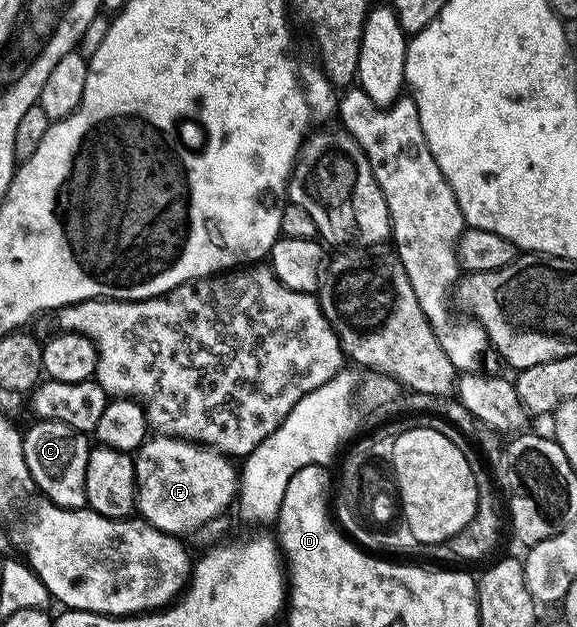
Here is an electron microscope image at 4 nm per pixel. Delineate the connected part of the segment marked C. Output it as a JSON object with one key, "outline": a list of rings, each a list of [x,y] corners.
{"outline":[[[33,420],[33,425],[23,430],[24,458],[26,467],[30,467],[30,475],[34,479],[37,489],[44,494],[48,500],[54,502],[63,509],[83,509],[88,504],[86,499],[86,463],[90,452],[89,438],[81,433],[79,429],[70,427],[61,421]]]}

